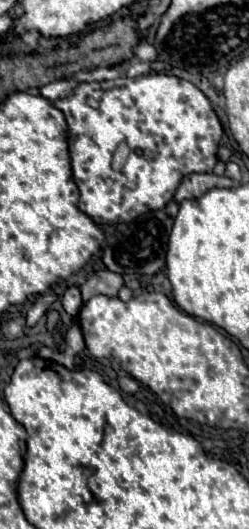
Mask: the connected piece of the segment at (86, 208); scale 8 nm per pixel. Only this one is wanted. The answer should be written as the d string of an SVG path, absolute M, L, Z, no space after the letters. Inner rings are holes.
M145 74L137 78L121 76L111 82L81 82L67 98L55 100L53 106L65 114L65 120L69 124L67 138L71 170L81 192L79 210L97 224L111 224L121 220L131 222L147 210L161 210L173 198L183 176L193 172L209 172L217 162L215 152L223 134L221 122L211 110L211 102L207 112L205 94L189 80L167 74ZM121 142L127 142L131 152L125 166L115 172L111 168L111 160Z

